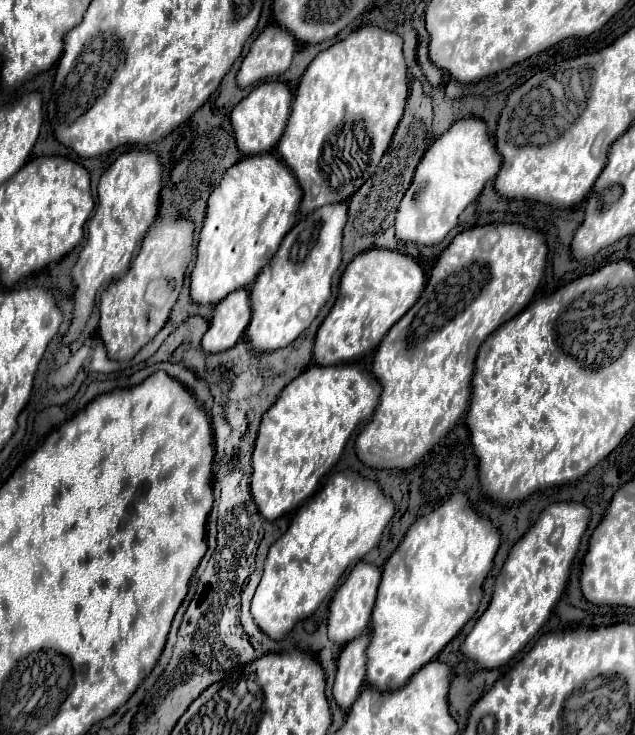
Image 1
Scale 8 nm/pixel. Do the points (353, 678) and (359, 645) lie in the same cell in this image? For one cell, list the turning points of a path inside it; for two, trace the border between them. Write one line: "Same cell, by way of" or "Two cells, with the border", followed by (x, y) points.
Same cell, by way of (353, 668)

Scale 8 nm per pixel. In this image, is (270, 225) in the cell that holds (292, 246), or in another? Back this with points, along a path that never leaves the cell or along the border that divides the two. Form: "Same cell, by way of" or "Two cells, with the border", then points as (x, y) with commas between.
Two cells, with the border (248, 290), (253, 286), (262, 268), (274, 257), (280, 244), (283, 242), (284, 236), (295, 226), (299, 218)

